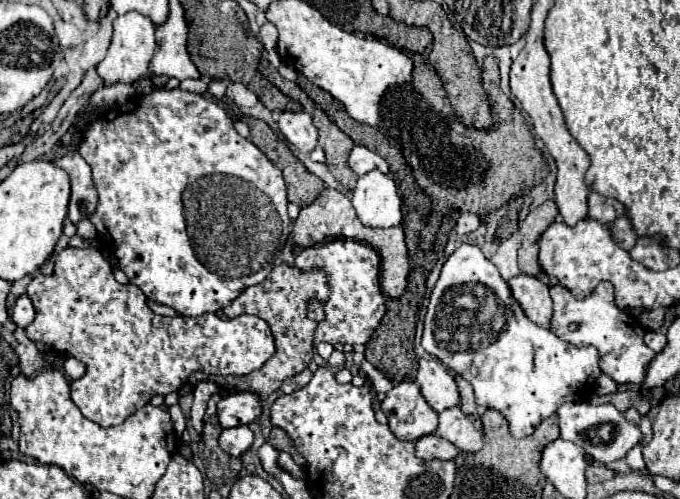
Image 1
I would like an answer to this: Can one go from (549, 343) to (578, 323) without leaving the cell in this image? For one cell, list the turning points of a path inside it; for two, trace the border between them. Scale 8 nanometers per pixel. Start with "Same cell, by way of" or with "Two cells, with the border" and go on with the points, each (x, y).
Two cells, with the border (550, 328), (550, 331), (556, 337), (559, 337), (562, 341), (572, 343), (576, 347), (596, 347), (600, 352), (599, 366), (603, 374)

